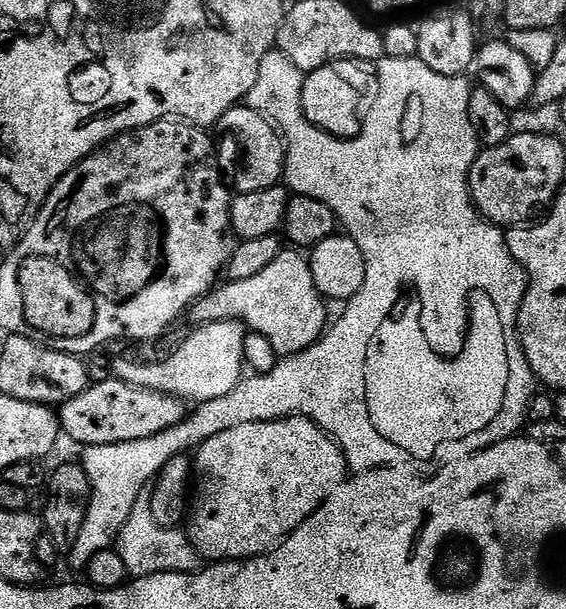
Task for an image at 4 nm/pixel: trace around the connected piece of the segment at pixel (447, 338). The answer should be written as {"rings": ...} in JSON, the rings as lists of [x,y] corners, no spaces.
{"rings":[[[270,51],[266,54],[266,58],[262,58],[258,78],[246,97],[247,107],[271,121],[282,133],[286,147],[283,183],[297,196],[318,198],[318,202],[326,202],[326,206],[330,206],[330,210],[342,225],[343,231],[351,236],[354,242],[358,242],[358,250],[362,250],[366,258],[366,282],[362,282],[362,290],[358,290],[358,294],[354,294],[354,298],[343,305],[344,313],[337,320],[335,317],[334,323],[315,344],[293,356],[277,359],[274,370],[245,375],[234,386],[234,390],[230,390],[230,394],[222,394],[222,398],[199,401],[193,407],[196,409],[193,412],[191,409],[184,420],[178,422],[178,426],[170,426],[168,430],[158,430],[158,434],[152,435],[151,438],[138,438],[138,442],[85,447],[82,463],[90,478],[92,497],[88,503],[86,522],[82,522],[82,530],[78,533],[78,542],[74,542],[72,551],[66,556],[70,567],[87,569],[90,558],[98,554],[98,550],[106,550],[115,545],[122,526],[126,526],[126,518],[130,518],[130,510],[134,510],[134,502],[138,502],[138,494],[145,492],[155,481],[166,466],[166,462],[170,462],[170,458],[191,453],[210,438],[214,438],[214,434],[222,434],[222,430],[234,430],[234,426],[246,426],[267,420],[283,420],[285,416],[304,416],[307,420],[316,423],[339,444],[344,451],[345,465],[356,474],[378,468],[412,466],[408,465],[412,463],[428,464],[431,460],[455,462],[471,458],[477,452],[489,448],[491,444],[509,440],[525,427],[528,403],[532,401],[534,395],[534,387],[532,388],[534,377],[528,359],[524,357],[524,349],[520,347],[520,337],[516,334],[516,319],[520,313],[522,298],[528,289],[528,276],[524,272],[524,267],[514,258],[514,254],[510,254],[505,233],[480,215],[472,202],[472,191],[468,189],[468,175],[482,148],[480,137],[476,135],[474,126],[470,122],[470,94],[473,85],[468,84],[467,75],[438,74],[438,70],[430,70],[430,66],[426,66],[426,62],[422,62],[419,58],[384,56],[374,69],[379,76],[380,88],[367,109],[359,134],[352,139],[334,137],[316,128],[304,117],[302,88],[305,73],[300,72],[298,66],[294,66],[294,62],[290,62],[290,58],[286,58],[286,54],[282,51]]]}

